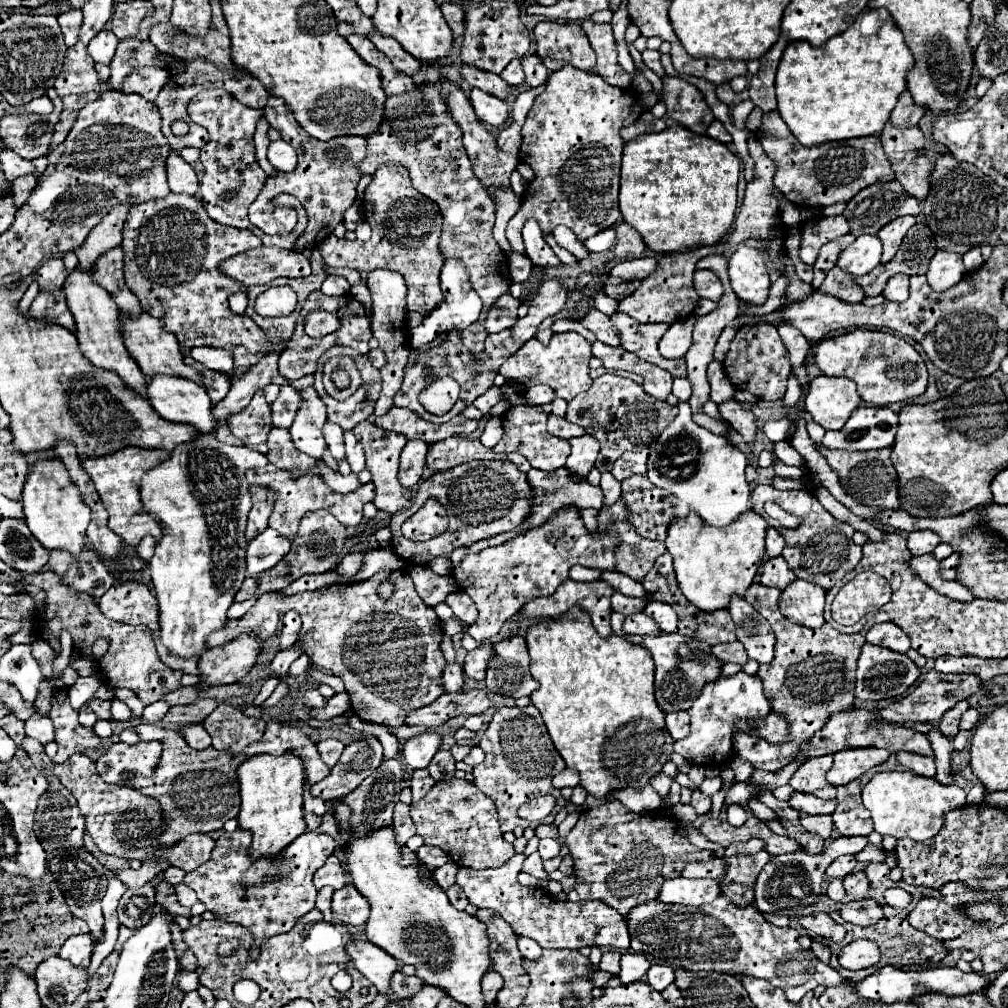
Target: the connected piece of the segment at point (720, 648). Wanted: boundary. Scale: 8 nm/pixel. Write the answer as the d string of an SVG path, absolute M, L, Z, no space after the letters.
M731 641L731 643L721 643L721 645L715 645L713 647L713 653L715 657L721 657L723 663L739 663L739 665L745 665L749 661L743 645L739 641Z

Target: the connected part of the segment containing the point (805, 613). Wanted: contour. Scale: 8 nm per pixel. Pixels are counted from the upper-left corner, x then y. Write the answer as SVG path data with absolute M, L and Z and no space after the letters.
M795 579L781 591L779 609L791 621L805 627L821 627L823 619L823 603L825 603L825 589L815 583Z

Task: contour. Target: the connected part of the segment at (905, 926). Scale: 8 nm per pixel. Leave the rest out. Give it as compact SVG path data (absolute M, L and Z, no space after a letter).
M913 900L906 909L896 909L895 915L894 908L884 904L882 906L884 913L883 919L881 919L879 923L871 925L871 927L859 927L859 925L847 923L841 918L839 911L835 911L835 913L831 914L831 917L847 929L847 937L845 937L841 943L833 943L833 941L829 943L829 949L831 949L832 953L831 963L829 963L829 965L831 965L835 971L839 971L839 975L841 975L843 979L855 981L855 983L857 983L857 981L863 981L869 973L873 973L871 967L869 967L869 969L863 969L863 971L847 971L847 969L839 967L839 963L837 963L837 953L839 953L847 943L851 943L855 941L855 939L859 939L859 937L867 937L867 939L871 939L871 941L875 941L875 943L879 945L879 949L881 949L881 963L879 963L879 965L881 965L881 967L893 965L895 969L903 969L903 967L921 967L921 965L931 965L931 967L935 967L935 965L939 965L945 955L931 955L931 937L925 935L925 933L921 933L921 931L917 931L917 929L913 929L907 919L909 913L915 908L917 903L918 902Z

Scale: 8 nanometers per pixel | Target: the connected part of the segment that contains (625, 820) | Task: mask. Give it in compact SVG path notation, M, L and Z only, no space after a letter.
M613 799L601 807L583 811L577 825L565 837L569 853L575 861L575 867L573 867L575 891L581 895L581 899L599 899L599 901L607 903L609 907L617 909L621 915L629 913L629 909L633 909L633 905L639 905L641 901L657 899L657 893L659 893L663 881L679 877L687 863L713 859L711 851L699 849L699 847L691 845L685 837L681 837L677 833L677 827L679 827L679 821L671 813L665 813L665 815L631 813L617 799Z

